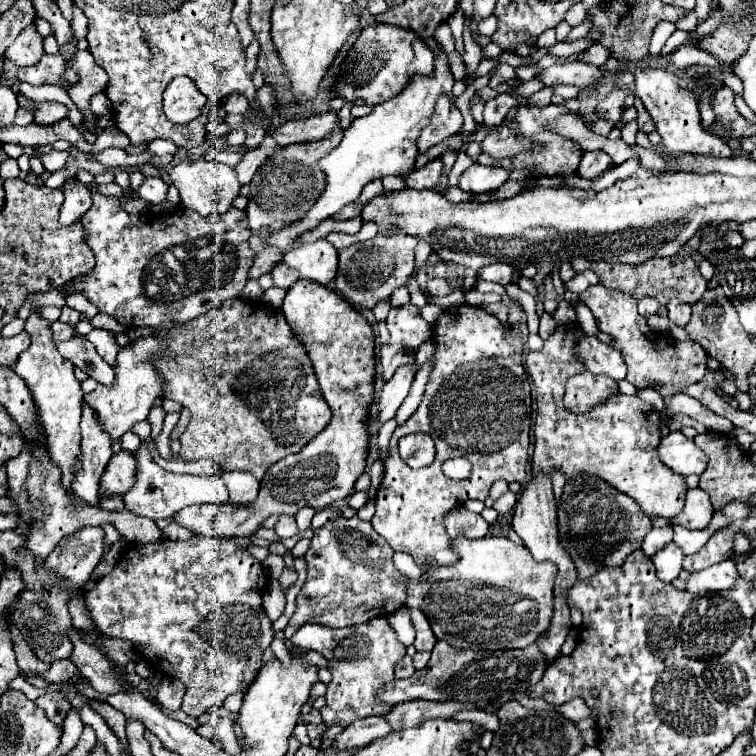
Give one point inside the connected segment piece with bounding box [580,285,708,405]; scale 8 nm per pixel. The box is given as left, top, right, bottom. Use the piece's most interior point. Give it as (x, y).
(669, 368)

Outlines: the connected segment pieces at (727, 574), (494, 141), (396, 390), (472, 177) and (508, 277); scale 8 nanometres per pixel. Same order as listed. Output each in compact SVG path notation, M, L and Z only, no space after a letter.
M726 559L722 563L716 563L712 567L706 567L702 571L692 573L686 581L686 589L690 593L722 591L722 589L730 589L736 583L736 577L738 577L736 563Z
M502 123L500 125L500 135L492 133L482 141L482 153L494 157L494 159L504 159L504 157L512 157L520 151L524 151L528 145L524 139L516 139L514 137L514 125L510 129L510 125Z
M416 363L402 365L386 381L386 385L380 391L380 403L378 403L378 409L380 409L380 425L384 425L386 421L390 421L396 415L398 407L402 405L402 401L410 393L410 387L412 387L412 381L414 381L416 371L418 371L418 365Z
M472 163L460 177L460 187L464 191L492 191L506 183L508 171L500 165L480 165Z
M494 263L494 265L488 265L480 271L480 279L484 281L492 281L492 283L500 283L502 287L510 285L512 283L512 273L514 273L514 267L508 265L508 263Z

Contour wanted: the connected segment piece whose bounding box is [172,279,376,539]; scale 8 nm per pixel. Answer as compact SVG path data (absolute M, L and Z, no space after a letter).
M302 279L288 289L282 311L312 359L322 397L332 407L332 421L306 445L306 449L298 455L284 457L266 471L262 481L266 483L266 489L260 489L257 499L250 505L190 505L180 509L172 519L196 535L222 535L228 539L248 537L274 513L296 515L302 507L322 509L346 499L364 473L370 447L368 411L374 401L376 377L374 331L370 323L336 291L322 287L316 281Z

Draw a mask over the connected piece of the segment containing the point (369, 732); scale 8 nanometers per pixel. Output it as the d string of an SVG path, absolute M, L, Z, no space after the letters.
M366 717L362 721L350 723L338 737L336 737L336 749L354 749L354 747L366 747L368 743L382 739L390 733L390 725L384 717Z

